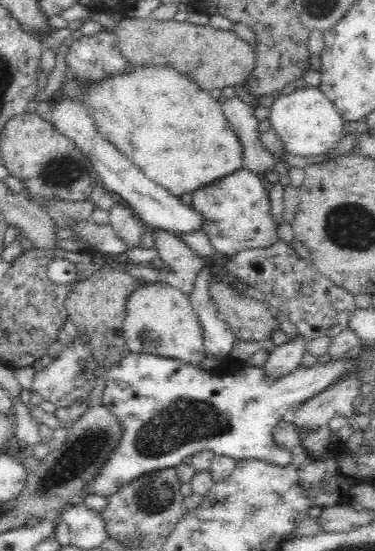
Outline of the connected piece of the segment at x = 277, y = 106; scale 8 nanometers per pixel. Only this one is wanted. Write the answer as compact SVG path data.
M310 85L295 88L287 95L280 94L274 99L268 118L271 120L271 127L283 142L284 149L301 157L323 155L335 149L344 136L343 125L346 123L335 104L319 88Z

